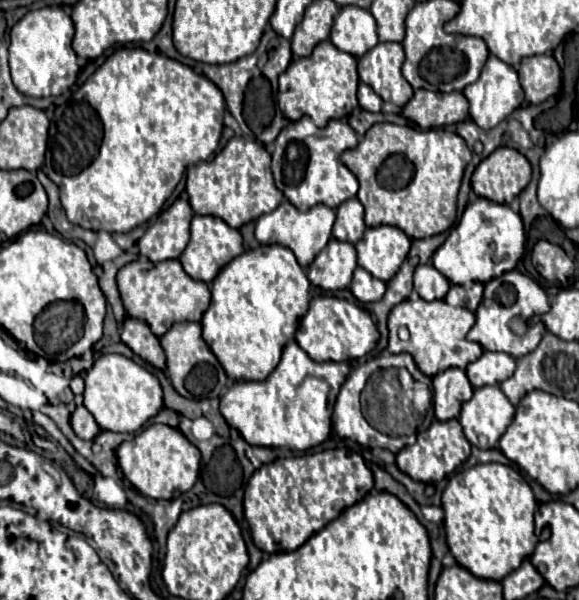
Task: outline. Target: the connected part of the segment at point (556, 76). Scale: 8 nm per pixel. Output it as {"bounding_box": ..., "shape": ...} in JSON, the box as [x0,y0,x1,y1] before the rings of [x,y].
{"bounding_box":[519,54,561,104],"shape":[[[551,54],[529,56],[521,60],[519,76],[525,100],[531,104],[545,102],[561,88],[561,68]]]}

